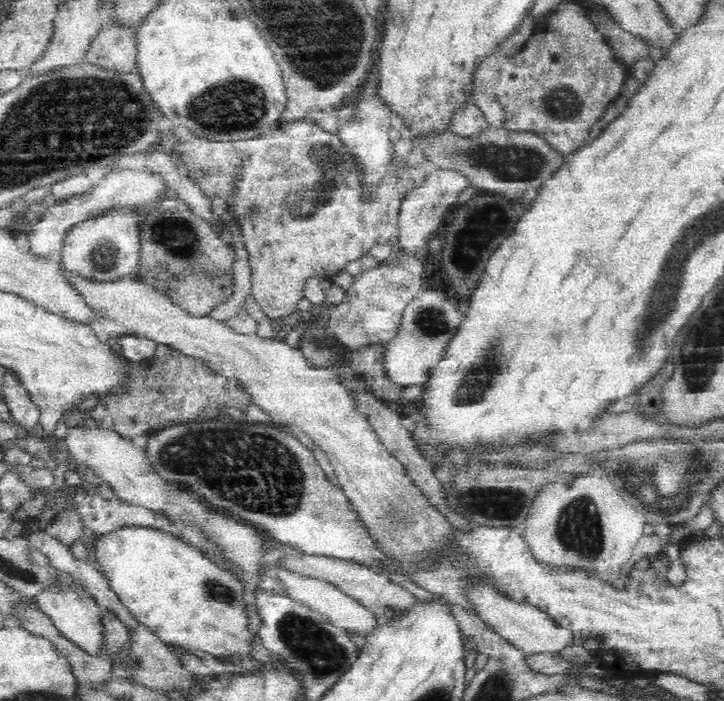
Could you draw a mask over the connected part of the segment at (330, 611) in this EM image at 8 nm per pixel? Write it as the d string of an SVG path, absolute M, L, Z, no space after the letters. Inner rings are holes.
M278 565L268 566L268 569L262 569L263 576L271 576L284 584L285 594L288 597L297 599L299 603L318 611L320 614L327 616L334 626L345 629L347 632L356 632L360 636L368 636L372 628L376 626L376 617L366 607L360 605L352 597L338 590L332 583L316 580L304 575L290 573Z

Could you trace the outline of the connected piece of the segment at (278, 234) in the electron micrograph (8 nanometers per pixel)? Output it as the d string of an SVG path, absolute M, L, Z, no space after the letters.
M298 119L296 121L288 121L287 123L281 123L278 130L270 130L266 132L264 136L254 137L252 140L201 140L193 135L188 135L183 140L177 143L171 143L172 153L175 155L178 163L181 163L181 167L184 168L205 168L205 170L211 170L213 172L207 177L200 177L193 181L200 186L200 188L208 194L210 198L212 196L218 196L218 194L228 194L230 190L230 170L228 170L228 152L234 152L234 154L240 154L240 152L246 152L246 162L244 162L244 170L242 170L242 176L236 184L236 208L238 208L237 226L241 230L243 235L243 242L246 250L250 255L250 267L252 268L252 295L254 299L258 301L264 314L271 319L274 324L277 324L281 319L288 318L290 314L297 310L297 303L304 298L303 287L305 286L306 280L312 276L320 276L326 278L333 278L336 274L344 270L348 262L352 262L359 258L362 258L369 252L369 250L376 244L392 245L398 242L399 235L399 214L402 203L404 202L405 196L416 186L420 186L426 178L426 168L424 164L420 162L412 162L410 158L406 164L400 164L398 168L398 162L394 162L394 152L390 156L390 162L386 164L386 172L382 174L382 180L374 186L374 188L367 188L367 184L363 182L363 170L361 170L361 164L353 156L347 146L342 142L342 139L330 132L324 131L314 120Z

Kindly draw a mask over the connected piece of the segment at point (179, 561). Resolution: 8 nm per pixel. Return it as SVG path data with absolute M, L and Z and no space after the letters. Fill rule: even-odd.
M139 526L96 535L92 539L91 548L94 549L94 558L98 560L98 568L108 579L111 590L138 622L145 624L150 632L159 636L167 645L175 644L209 652L223 661L230 660L232 654L237 654L237 658L250 656L253 649L251 643L258 632L252 633L248 628L244 585L228 571L218 567L212 559L208 559L202 551L158 529Z

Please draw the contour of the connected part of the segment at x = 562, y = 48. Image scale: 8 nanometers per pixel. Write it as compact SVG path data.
M578 1L562 3L544 17L541 28L525 42L520 52L509 56L490 52L477 61L470 80L470 102L480 108L490 127L534 133L562 156L570 156L589 143L590 129L604 114L606 106L618 98L629 70L618 61L604 35L594 29L592 21L584 14L586 11Z

